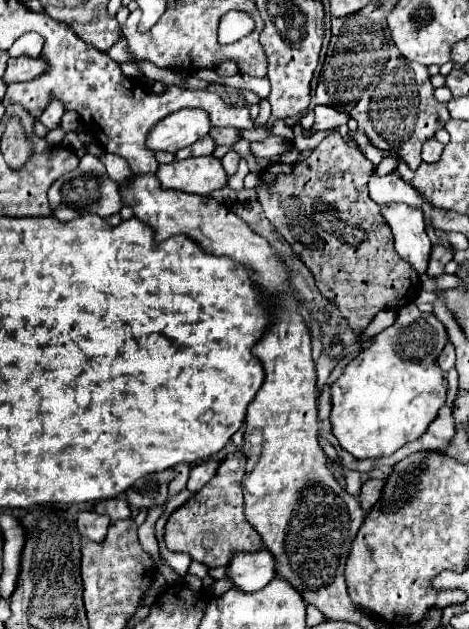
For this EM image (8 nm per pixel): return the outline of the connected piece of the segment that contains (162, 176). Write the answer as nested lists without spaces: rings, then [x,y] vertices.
[[[214,155],[172,161],[158,167],[158,179],[164,189],[178,189],[194,195],[210,195],[226,185],[226,173],[220,159]]]

